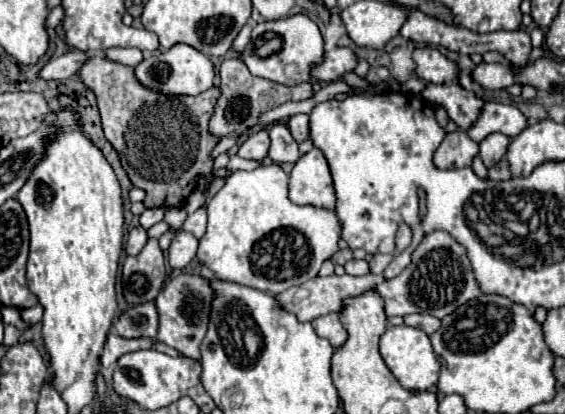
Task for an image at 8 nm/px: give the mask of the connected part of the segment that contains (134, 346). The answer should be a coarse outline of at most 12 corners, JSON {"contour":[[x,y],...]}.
{"contour":[[111,332],[101,366],[117,362],[123,354],[153,348],[155,338],[125,340]]}

